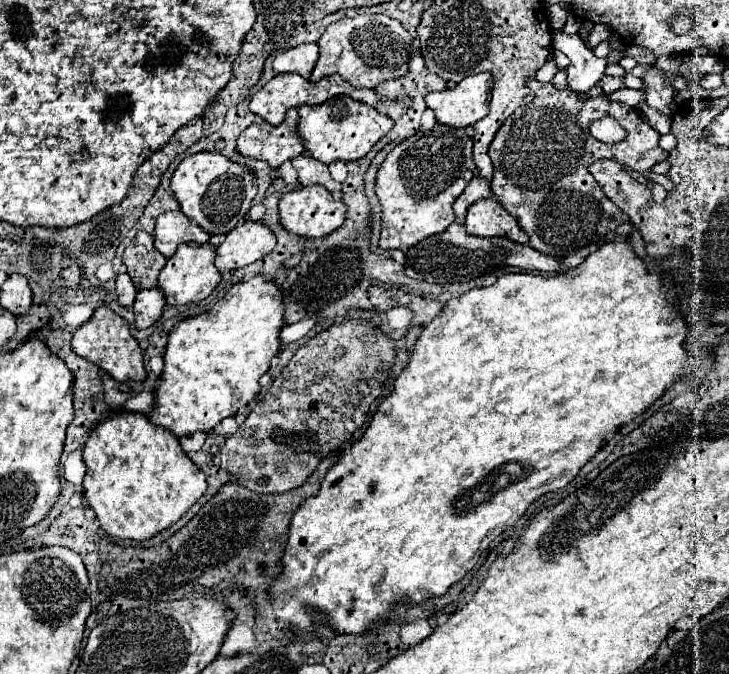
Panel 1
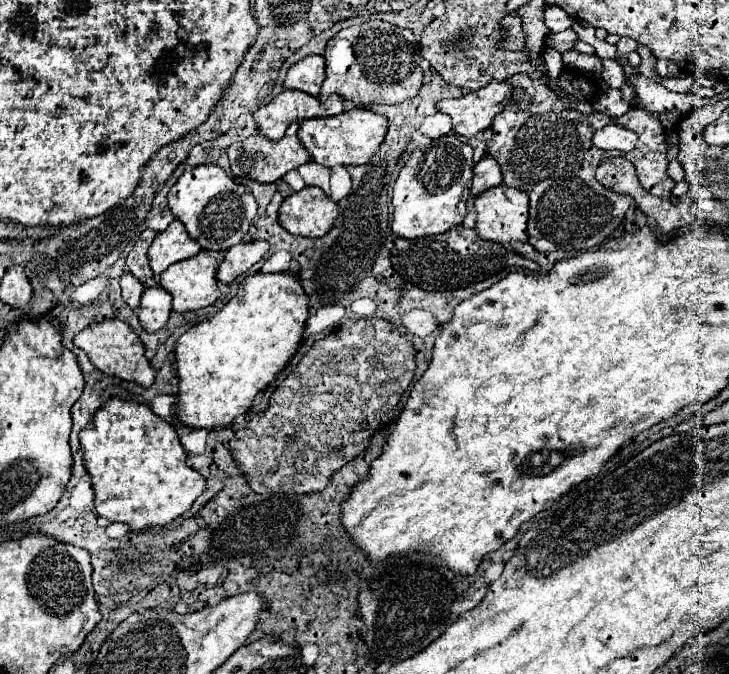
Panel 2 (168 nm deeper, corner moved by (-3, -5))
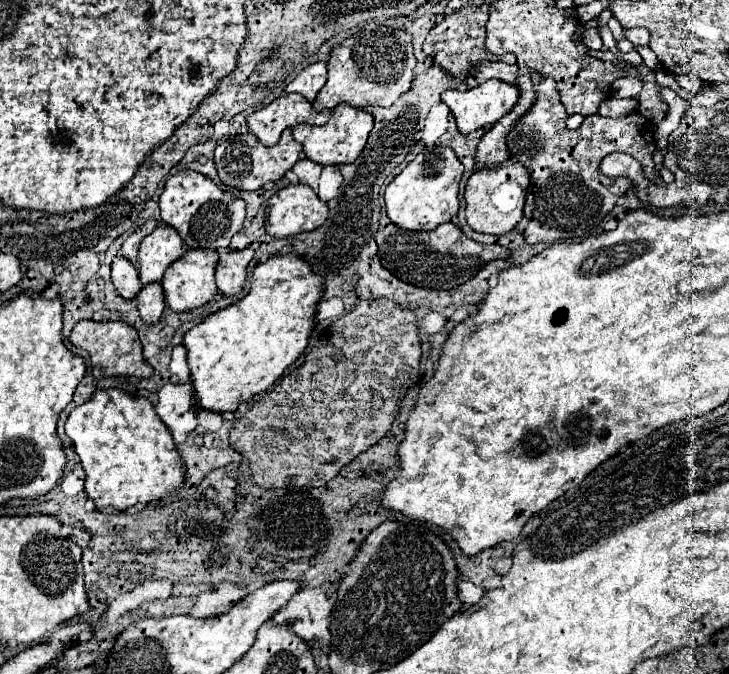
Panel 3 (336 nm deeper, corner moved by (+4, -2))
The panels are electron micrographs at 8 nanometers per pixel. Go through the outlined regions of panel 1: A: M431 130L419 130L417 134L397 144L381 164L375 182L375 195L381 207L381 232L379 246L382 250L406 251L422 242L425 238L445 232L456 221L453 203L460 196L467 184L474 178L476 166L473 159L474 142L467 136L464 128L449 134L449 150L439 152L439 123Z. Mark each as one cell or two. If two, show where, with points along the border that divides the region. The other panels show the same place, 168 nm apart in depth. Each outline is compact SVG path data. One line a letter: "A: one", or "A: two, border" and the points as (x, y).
A: one

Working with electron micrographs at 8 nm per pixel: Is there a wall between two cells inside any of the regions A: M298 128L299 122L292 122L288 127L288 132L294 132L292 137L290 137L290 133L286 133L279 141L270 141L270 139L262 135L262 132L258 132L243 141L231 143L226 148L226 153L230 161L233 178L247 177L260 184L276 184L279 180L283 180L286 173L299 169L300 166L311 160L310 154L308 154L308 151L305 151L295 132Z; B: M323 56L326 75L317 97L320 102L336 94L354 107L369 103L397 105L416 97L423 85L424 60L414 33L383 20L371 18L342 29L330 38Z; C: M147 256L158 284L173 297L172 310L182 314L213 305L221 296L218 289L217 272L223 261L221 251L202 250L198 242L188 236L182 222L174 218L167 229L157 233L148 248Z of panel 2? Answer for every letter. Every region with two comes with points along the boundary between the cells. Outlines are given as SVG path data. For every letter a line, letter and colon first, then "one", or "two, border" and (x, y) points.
A: one
B: one
C: two, border (201, 250), (188, 258), (170, 264), (158, 277)

